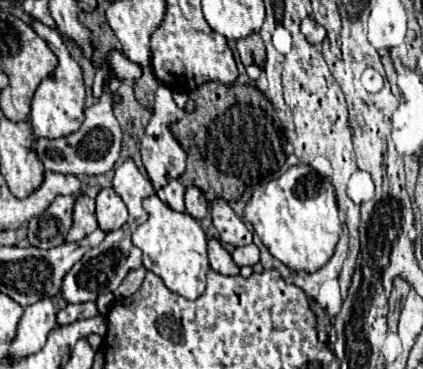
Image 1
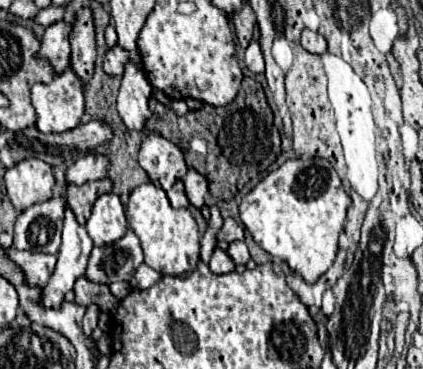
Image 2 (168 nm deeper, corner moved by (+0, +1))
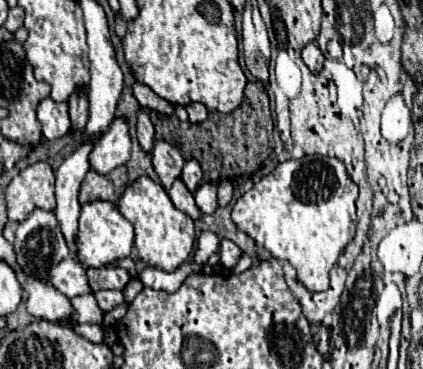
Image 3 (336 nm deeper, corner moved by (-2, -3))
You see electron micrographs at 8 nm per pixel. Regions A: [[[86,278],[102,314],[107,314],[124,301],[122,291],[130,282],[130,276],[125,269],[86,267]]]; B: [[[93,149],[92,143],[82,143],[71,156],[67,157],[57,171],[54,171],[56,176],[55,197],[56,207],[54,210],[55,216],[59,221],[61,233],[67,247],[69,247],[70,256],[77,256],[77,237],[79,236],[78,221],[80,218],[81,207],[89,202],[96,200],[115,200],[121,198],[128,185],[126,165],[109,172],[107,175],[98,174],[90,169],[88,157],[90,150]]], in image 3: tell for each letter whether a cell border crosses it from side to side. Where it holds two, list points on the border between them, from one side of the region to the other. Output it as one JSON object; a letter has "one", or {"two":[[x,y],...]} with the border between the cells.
{"A":{"two":[[121,291],[119,289],[100,289],[94,293]]},"B":{"two":[[89,168],[84,175],[77,194],[78,203],[82,206]]}}

